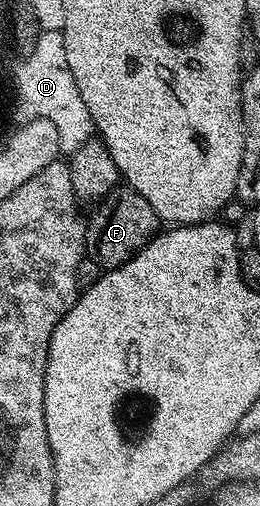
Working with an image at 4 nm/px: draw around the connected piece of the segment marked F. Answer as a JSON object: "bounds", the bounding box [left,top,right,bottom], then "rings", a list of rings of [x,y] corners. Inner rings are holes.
{"bounds":[86,185,160,269],"rings":[[[125,185],[115,186],[113,191],[102,196],[94,216],[89,216],[86,225],[87,256],[102,266],[102,269],[119,267],[127,263],[132,256],[150,242],[160,231],[160,220],[156,209],[140,197],[140,193],[130,190]],[[99,206],[99,207],[98,207]]]}

